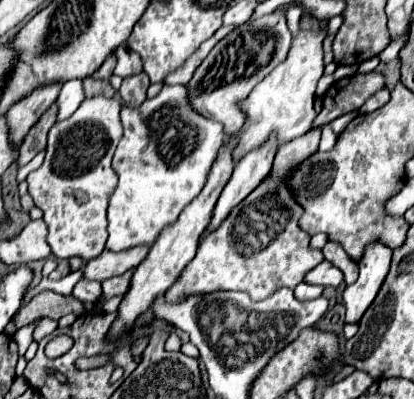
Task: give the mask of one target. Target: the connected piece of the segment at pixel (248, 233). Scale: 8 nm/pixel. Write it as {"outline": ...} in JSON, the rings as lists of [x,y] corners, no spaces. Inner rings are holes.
{"outline":[[[316,127],[278,147],[268,177],[260,181],[260,185],[234,207],[226,221],[200,243],[196,257],[186,265],[178,283],[166,293],[166,303],[214,291],[244,291],[250,293],[254,301],[262,301],[282,287],[294,289],[310,269],[324,261],[322,249],[312,249],[310,235],[298,225],[302,205],[298,205],[296,195],[290,189],[296,167],[318,151],[320,133],[322,127]]]}

